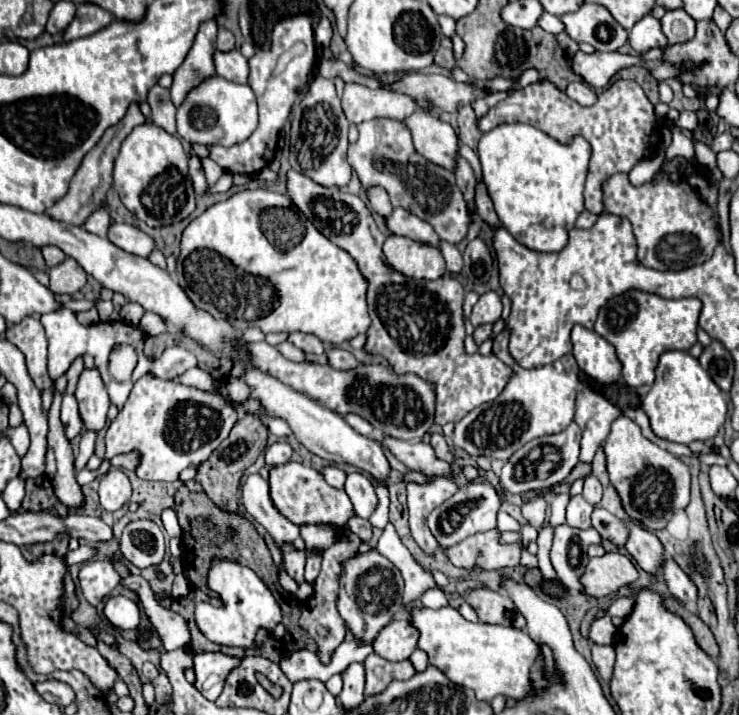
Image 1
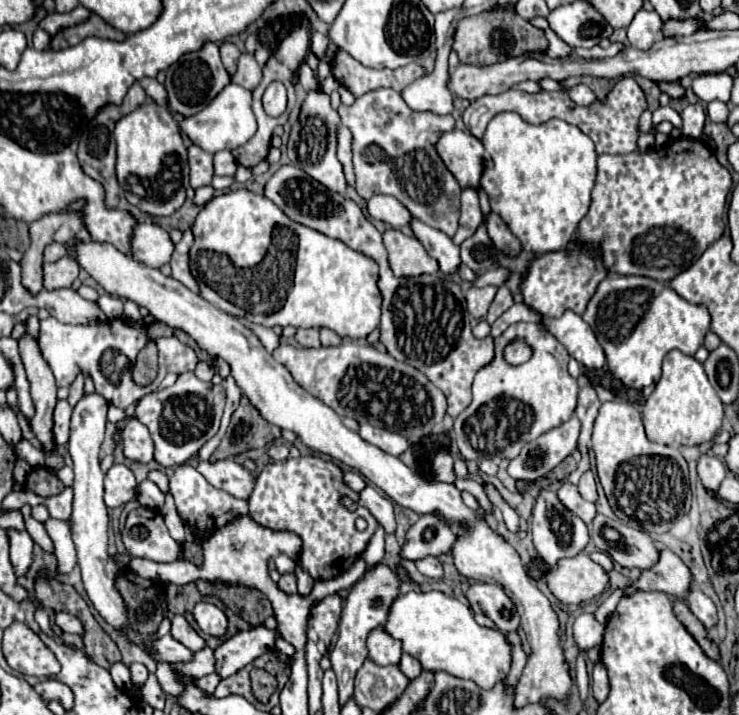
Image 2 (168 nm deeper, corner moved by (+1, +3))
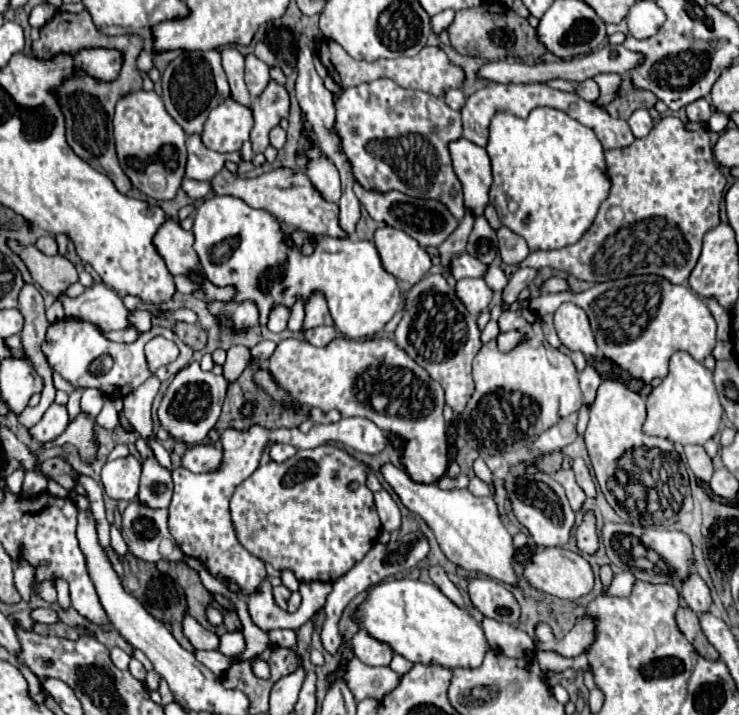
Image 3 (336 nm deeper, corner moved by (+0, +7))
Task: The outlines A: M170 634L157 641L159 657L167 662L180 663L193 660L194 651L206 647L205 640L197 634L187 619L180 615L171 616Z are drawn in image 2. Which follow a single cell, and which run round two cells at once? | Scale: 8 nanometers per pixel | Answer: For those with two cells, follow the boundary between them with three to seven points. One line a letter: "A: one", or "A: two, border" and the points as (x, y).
A: two, border (170, 634), (182, 643), (193, 651)

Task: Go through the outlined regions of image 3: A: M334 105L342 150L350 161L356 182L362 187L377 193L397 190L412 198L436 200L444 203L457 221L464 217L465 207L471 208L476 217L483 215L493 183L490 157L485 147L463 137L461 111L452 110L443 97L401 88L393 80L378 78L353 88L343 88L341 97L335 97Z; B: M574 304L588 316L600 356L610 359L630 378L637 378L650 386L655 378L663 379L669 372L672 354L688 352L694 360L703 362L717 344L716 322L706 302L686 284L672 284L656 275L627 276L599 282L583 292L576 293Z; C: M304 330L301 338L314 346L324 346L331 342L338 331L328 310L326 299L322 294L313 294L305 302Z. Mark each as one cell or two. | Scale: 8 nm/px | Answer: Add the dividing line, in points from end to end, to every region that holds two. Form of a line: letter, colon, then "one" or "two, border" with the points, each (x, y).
A: two, border (462, 137), (453, 139), (447, 148), (453, 172), (462, 188), (465, 206)
B: one
C: two, border (334, 326), (319, 325), (304, 329)

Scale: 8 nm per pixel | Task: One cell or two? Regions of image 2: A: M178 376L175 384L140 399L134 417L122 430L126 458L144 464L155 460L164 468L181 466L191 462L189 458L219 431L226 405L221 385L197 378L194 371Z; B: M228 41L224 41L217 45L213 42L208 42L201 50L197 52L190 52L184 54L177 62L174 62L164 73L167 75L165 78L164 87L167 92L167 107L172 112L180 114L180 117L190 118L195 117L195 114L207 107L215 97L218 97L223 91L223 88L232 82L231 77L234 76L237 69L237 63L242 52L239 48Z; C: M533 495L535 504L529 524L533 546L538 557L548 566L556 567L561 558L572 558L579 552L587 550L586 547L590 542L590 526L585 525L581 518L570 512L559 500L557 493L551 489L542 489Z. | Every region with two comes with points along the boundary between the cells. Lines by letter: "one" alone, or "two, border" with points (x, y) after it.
A: two, border (133, 417), (138, 419), (150, 433), (154, 443), (154, 459)
B: two, border (220, 45), (219, 57), (230, 77)
C: one

